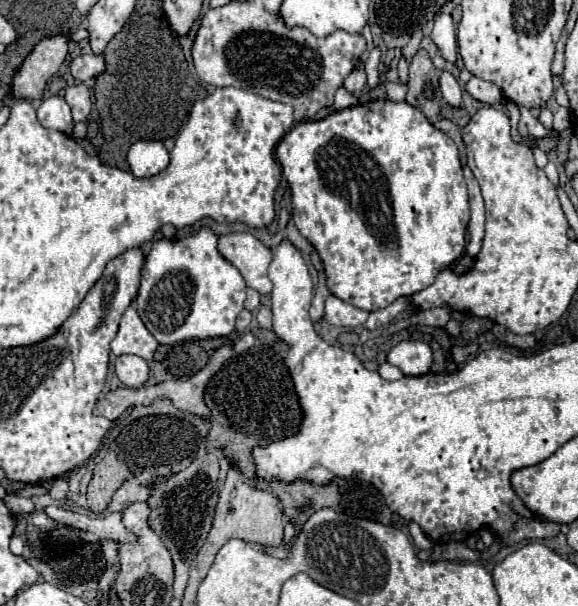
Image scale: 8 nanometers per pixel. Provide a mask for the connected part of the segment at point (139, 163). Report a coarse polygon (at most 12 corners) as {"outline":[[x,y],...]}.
{"outline":[[138,141],[128,151],[134,177],[168,167],[162,141]]}

